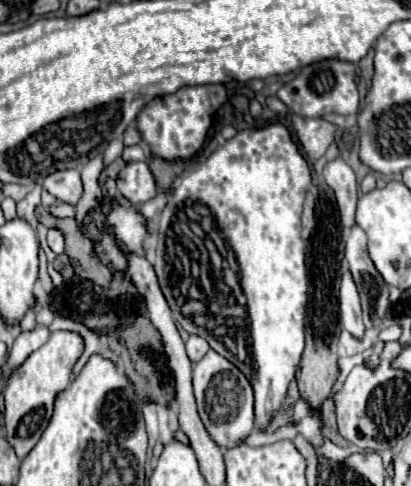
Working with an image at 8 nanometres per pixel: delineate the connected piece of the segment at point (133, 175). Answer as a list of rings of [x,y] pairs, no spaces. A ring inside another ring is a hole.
[[[128,162],[120,170],[116,182],[118,182],[118,192],[134,204],[144,204],[158,194],[154,176],[150,174],[146,162]]]

